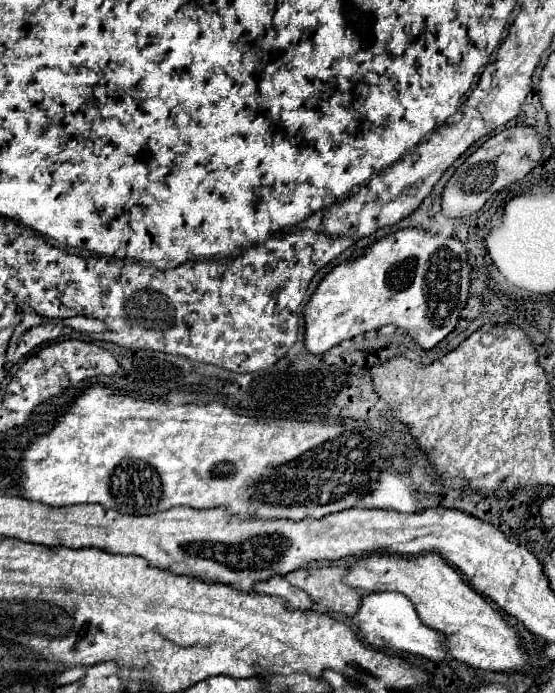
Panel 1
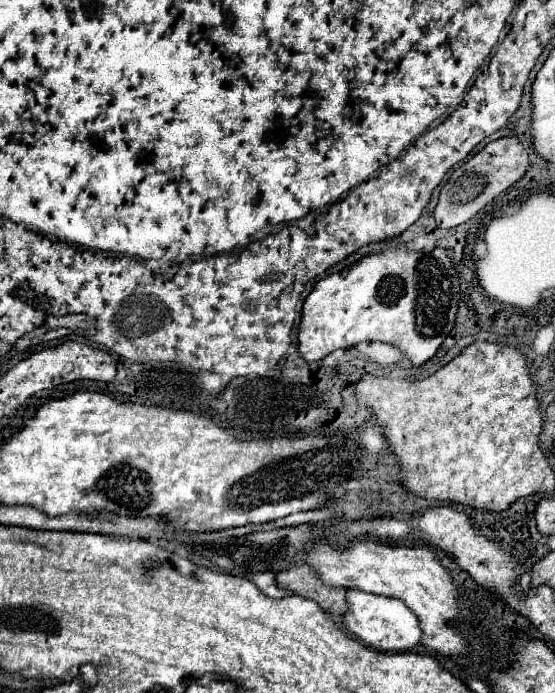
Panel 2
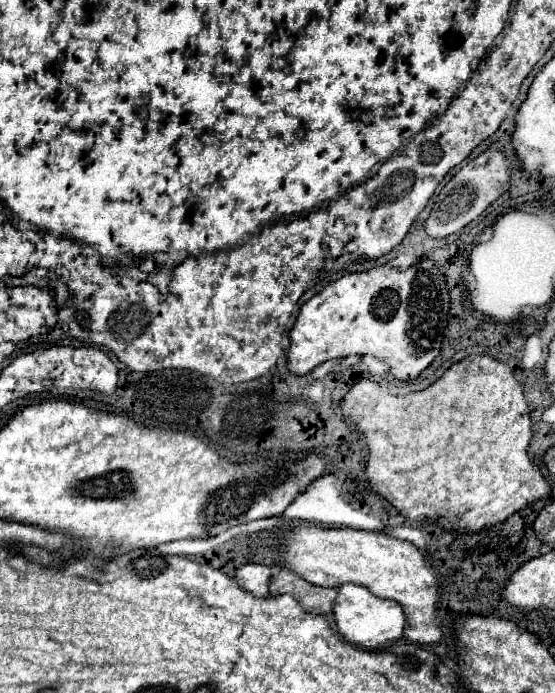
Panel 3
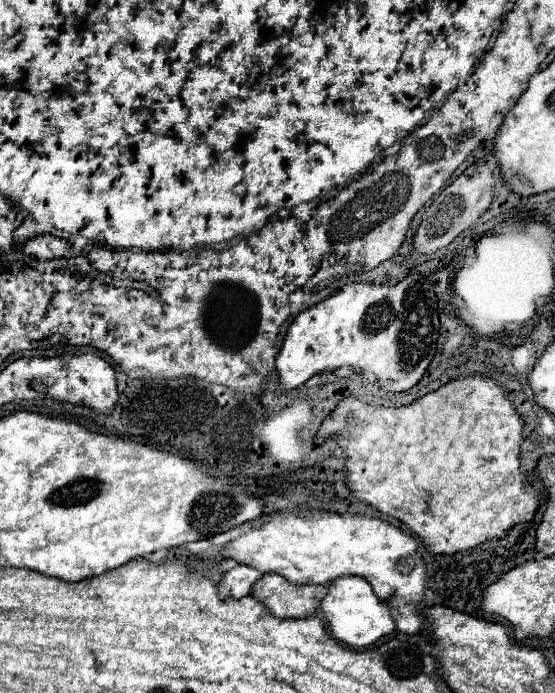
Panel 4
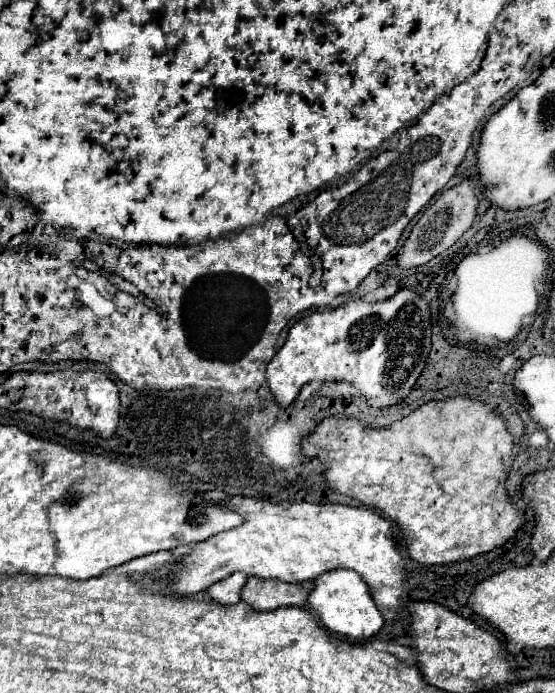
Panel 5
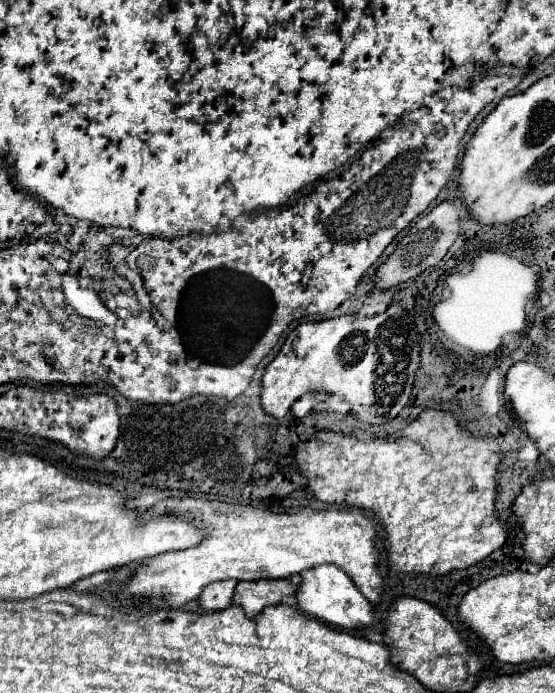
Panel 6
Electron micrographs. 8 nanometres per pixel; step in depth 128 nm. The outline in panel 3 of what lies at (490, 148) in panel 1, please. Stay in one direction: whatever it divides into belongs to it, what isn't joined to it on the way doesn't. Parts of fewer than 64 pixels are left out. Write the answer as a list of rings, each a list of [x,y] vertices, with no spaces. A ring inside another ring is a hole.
[[[486,150],[484,154],[470,160],[466,166],[460,168],[460,172],[442,188],[438,194],[438,200],[434,210],[430,212],[428,220],[424,222],[426,234],[434,240],[442,240],[458,230],[462,230],[466,224],[470,224],[474,218],[478,218],[494,200],[498,200],[510,186],[510,162],[506,156],[502,156],[496,150]]]

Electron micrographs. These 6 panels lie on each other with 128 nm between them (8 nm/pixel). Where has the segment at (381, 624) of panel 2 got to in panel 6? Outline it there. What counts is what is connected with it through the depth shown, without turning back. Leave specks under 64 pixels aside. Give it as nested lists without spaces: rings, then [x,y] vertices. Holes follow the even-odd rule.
[[[320,564],[316,568],[304,570],[300,576],[302,576],[302,584],[296,592],[296,602],[302,612],[330,626],[338,626],[346,630],[372,626],[374,622],[372,604],[364,598],[364,594],[356,588],[356,584],[352,584],[350,576],[344,570],[336,568],[334,564]]]

